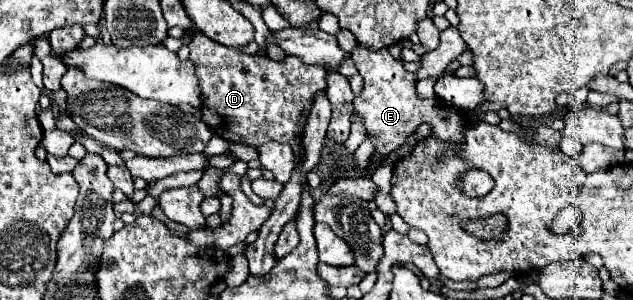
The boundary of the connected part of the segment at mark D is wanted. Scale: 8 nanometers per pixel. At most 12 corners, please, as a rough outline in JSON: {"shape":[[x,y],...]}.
{"shape":[[199,33],[203,121],[251,147],[289,143],[327,71]]}

